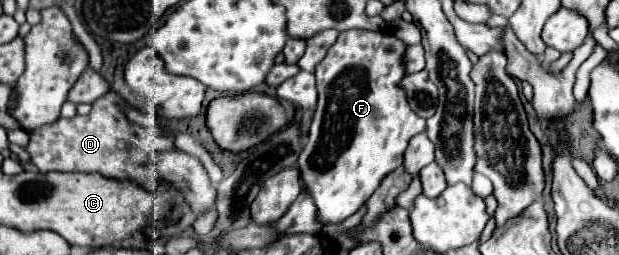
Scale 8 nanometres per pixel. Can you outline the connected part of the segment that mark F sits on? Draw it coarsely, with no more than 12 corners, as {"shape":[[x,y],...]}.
{"shape":[[390,29],[316,67],[298,157],[324,225],[356,213],[426,121]]}

